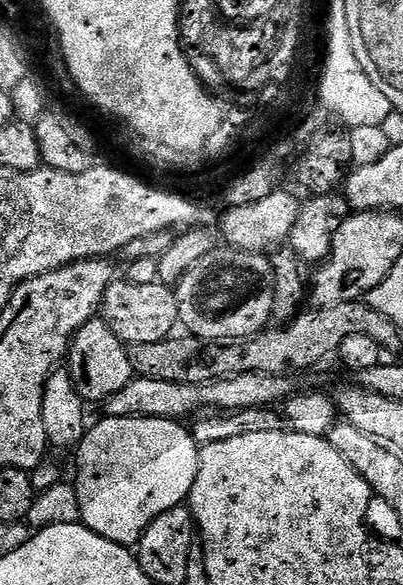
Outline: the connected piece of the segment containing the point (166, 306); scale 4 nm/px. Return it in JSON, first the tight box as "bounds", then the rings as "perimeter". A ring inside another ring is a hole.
{"bounds":[100,278,180,346],"perimeter":[[[129,278],[115,279],[108,286],[102,299],[100,316],[110,327],[112,334],[116,334],[116,338],[120,338],[127,346],[168,340],[180,324],[176,291],[171,285],[156,283],[140,286]]]}

